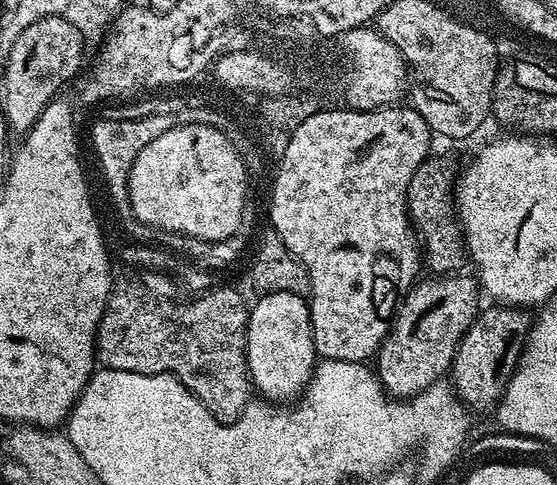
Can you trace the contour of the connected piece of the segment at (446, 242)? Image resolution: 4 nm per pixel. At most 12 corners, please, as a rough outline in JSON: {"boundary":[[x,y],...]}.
{"boundary":[[433,155],[408,183],[408,218],[432,274],[466,264],[458,168]]}

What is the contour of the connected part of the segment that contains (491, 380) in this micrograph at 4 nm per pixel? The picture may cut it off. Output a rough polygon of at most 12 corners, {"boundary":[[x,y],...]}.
{"boundary":[[485,307],[456,347],[451,387],[473,413],[495,409],[533,317]]}

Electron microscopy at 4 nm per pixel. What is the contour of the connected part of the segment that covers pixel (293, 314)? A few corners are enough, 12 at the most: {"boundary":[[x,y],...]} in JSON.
{"boundary":[[269,292],[248,313],[248,375],[295,401],[318,363],[308,300]]}

